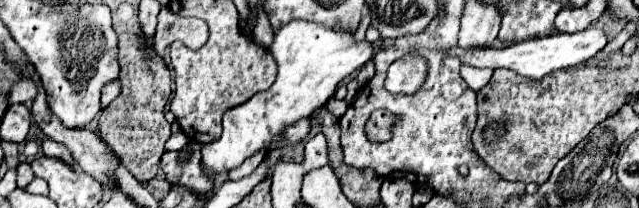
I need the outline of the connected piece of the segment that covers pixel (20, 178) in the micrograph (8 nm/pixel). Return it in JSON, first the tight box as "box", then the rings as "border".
{"box":[17,161,34,189],"border":[[[24,161],[24,163],[20,163],[17,166],[17,187],[20,189],[26,189],[26,185],[30,183],[34,179],[34,171],[32,171],[32,167]]]}

